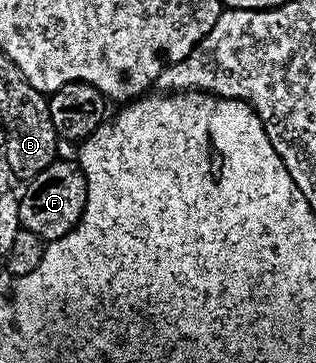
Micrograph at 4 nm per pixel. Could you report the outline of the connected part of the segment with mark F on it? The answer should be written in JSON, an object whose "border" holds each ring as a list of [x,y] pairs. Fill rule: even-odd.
{"border":[[[57,157],[53,163],[46,165],[42,173],[27,180],[24,195],[20,200],[20,226],[25,231],[34,233],[39,239],[51,241],[66,237],[78,225],[88,200],[86,177],[82,173],[79,162],[72,163],[64,157]]]}

